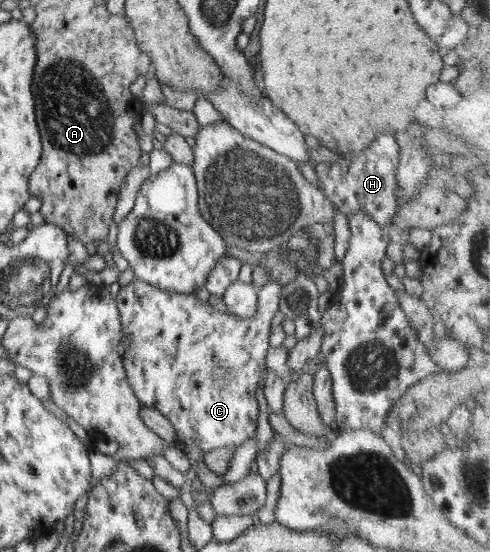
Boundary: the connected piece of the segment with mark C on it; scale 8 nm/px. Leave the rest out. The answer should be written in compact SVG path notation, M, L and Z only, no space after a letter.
M139 278L134 279L128 285L121 286L116 297L117 309L119 309L119 319L121 319L122 335L129 335L129 349L121 350L123 367L125 373L137 397L143 406L156 409L163 417L167 417L169 423L175 429L177 442L180 445L195 445L199 452L203 455L217 450L219 447L235 447L239 449L244 441L255 438L257 427L257 415L259 415L259 401L257 400L257 387L261 373L268 367L265 366L265 357L267 357L267 349L269 349L269 335L271 335L271 321L277 315L278 305L280 302L283 285L277 281L271 281L267 285L259 289L257 293L257 312L249 318L243 319L235 314L221 313L215 310L211 305L206 305L203 300L199 300L195 295L183 294L179 292L171 292L163 288L155 287Z

